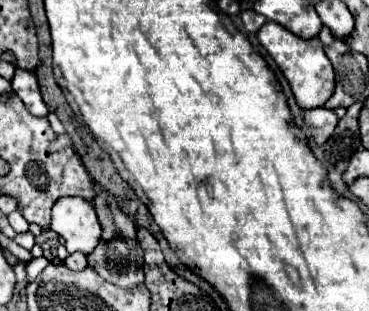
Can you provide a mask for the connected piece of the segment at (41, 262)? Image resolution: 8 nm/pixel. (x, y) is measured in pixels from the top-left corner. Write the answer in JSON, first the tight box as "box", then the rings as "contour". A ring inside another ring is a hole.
{"box":[26,257,50,281],"contour":[[[45,257],[36,258],[33,260],[30,260],[26,264],[26,274],[29,279],[29,281],[33,281],[36,279],[36,277],[50,264],[50,261],[48,261]]]}

